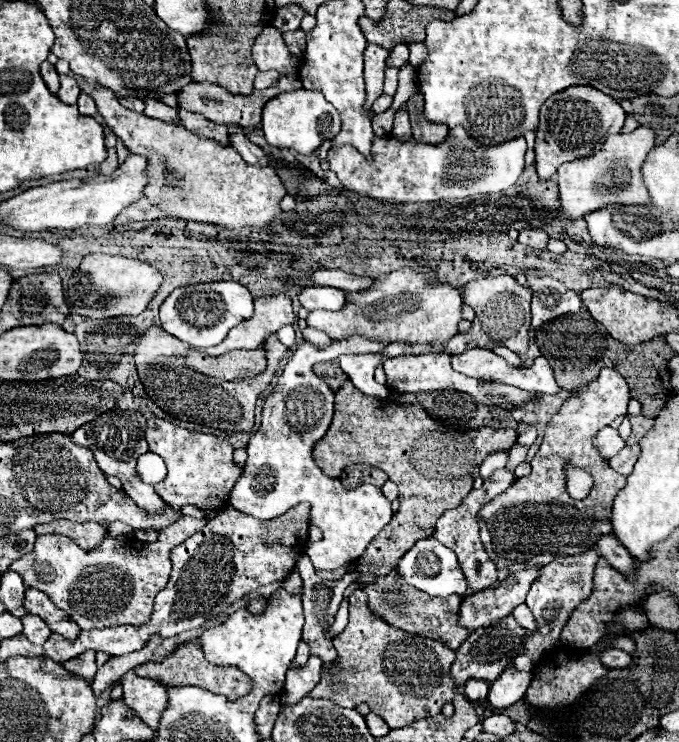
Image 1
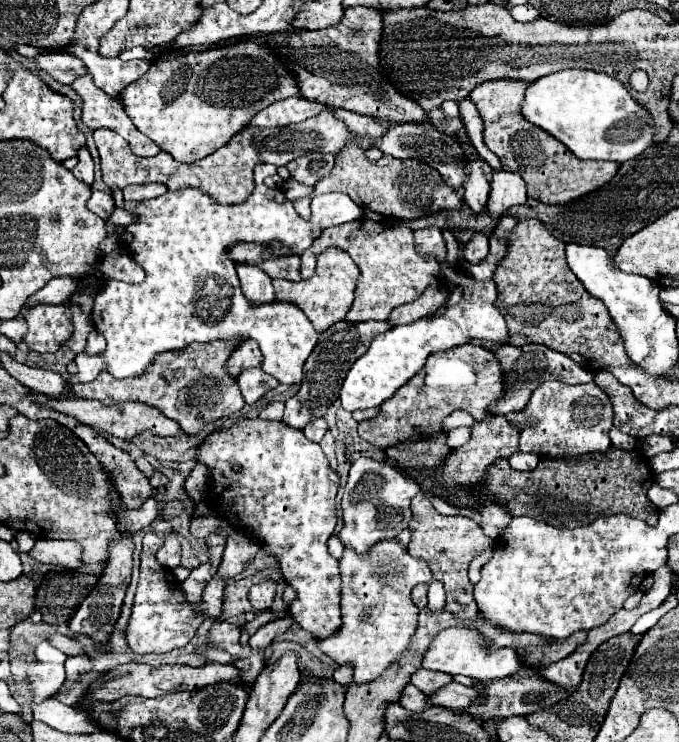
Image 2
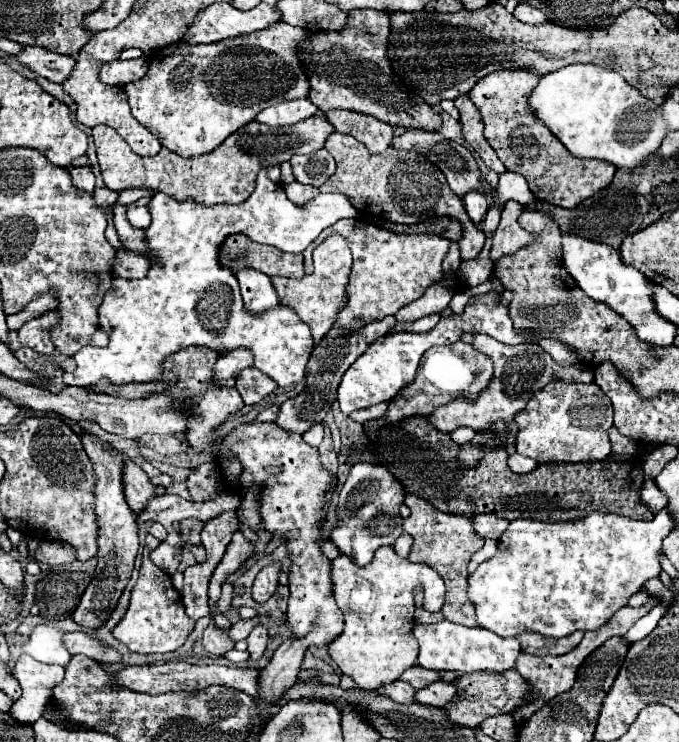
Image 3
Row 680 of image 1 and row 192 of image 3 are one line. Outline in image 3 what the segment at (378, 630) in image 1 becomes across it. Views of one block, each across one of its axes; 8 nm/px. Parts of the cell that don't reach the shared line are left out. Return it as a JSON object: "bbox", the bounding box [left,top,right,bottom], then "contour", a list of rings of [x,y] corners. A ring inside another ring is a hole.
{"bbox":[318,132,484,260],"contour":[[[334,132],[326,142],[326,150],[336,160],[336,172],[318,188],[320,192],[340,192],[350,198],[354,208],[372,218],[382,218],[398,224],[416,224],[438,216],[458,218],[464,226],[464,236],[460,240],[460,256],[462,260],[478,258],[484,248],[484,232],[476,228],[476,224],[468,218],[462,200],[448,188],[442,172],[430,164],[424,156],[418,158],[416,152],[394,152],[386,148],[386,152],[372,156],[366,152],[366,146],[348,134]]]}

